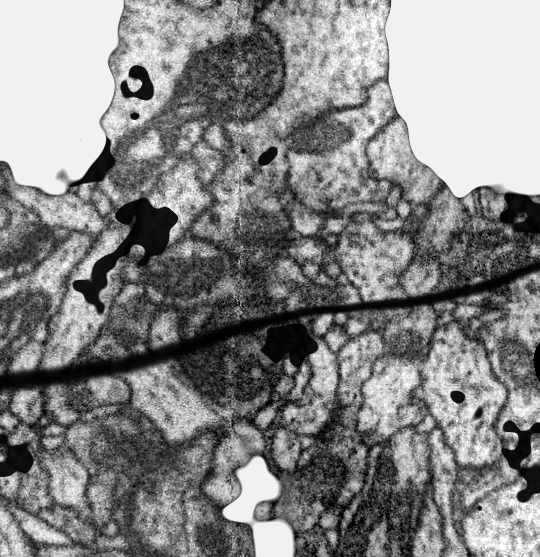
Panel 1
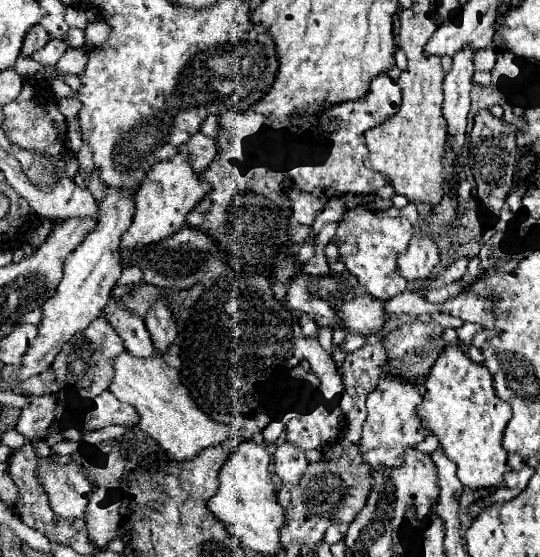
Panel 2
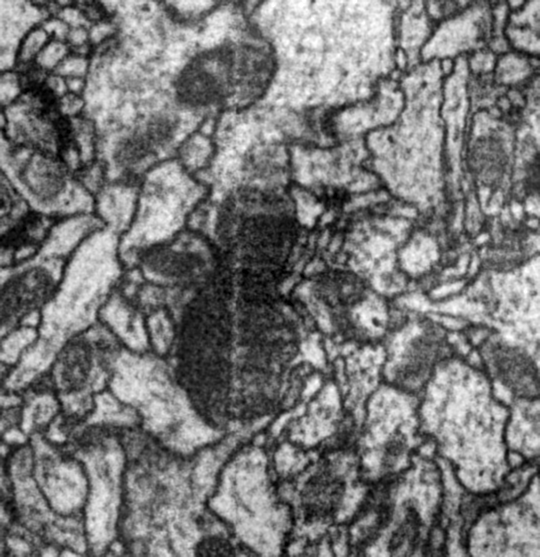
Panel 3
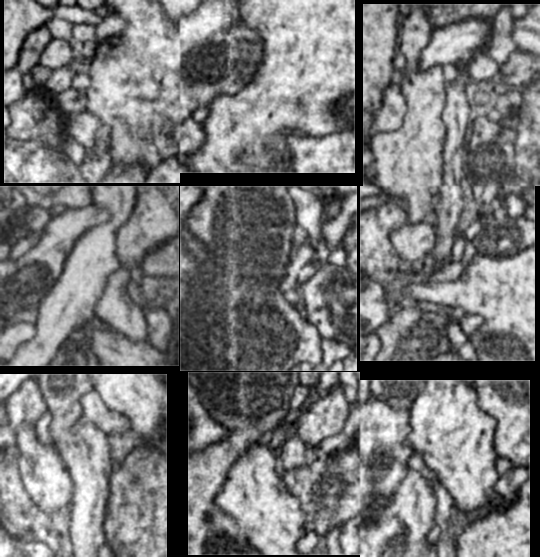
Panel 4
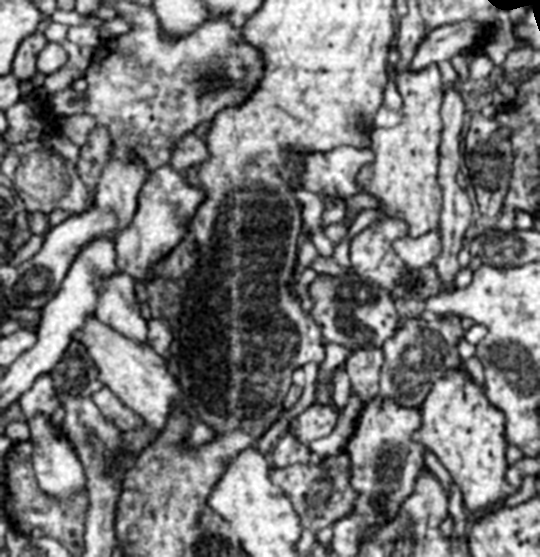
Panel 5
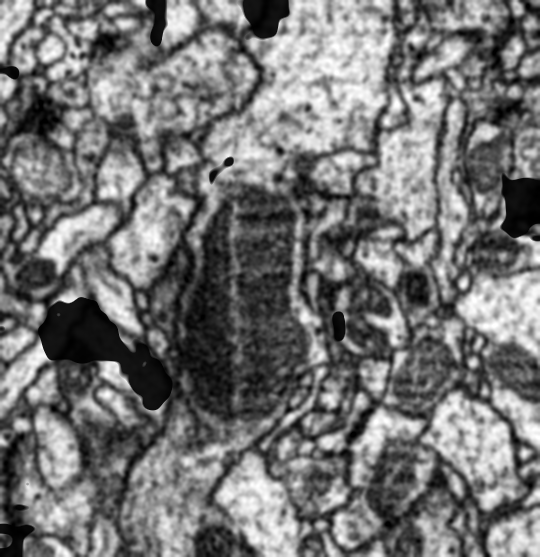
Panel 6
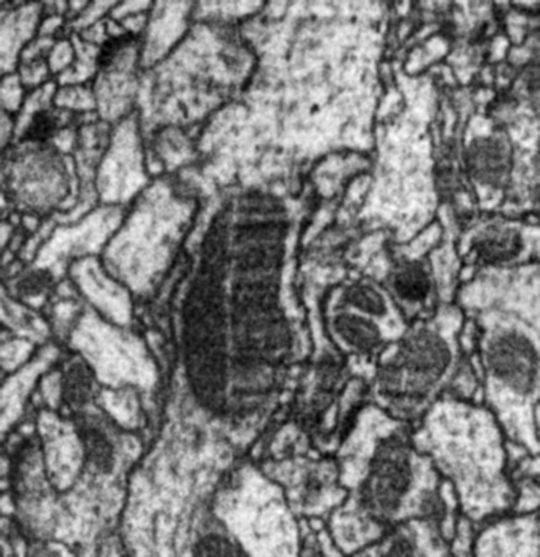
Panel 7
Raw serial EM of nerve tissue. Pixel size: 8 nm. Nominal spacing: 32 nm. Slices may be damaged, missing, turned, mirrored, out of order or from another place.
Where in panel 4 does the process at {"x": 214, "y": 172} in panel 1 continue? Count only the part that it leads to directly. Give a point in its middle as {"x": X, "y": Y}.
{"x": 188, "y": 140}

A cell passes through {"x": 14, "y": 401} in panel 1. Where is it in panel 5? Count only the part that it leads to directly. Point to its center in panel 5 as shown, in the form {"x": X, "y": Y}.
{"x": 41, "y": 399}

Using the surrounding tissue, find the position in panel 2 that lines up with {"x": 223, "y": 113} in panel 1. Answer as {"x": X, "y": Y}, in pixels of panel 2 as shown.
{"x": 221, "y": 105}

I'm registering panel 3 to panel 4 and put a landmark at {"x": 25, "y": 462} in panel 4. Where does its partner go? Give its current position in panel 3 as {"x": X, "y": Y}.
{"x": 38, "y": 460}

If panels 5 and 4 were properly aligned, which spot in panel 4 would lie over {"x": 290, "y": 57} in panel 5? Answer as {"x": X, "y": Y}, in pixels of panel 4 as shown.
{"x": 284, "y": 44}

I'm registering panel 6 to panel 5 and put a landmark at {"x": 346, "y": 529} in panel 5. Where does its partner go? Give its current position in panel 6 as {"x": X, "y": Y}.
{"x": 344, "y": 521}

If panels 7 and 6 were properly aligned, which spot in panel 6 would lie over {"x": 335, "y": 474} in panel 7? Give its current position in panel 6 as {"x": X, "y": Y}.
{"x": 340, "y": 474}

